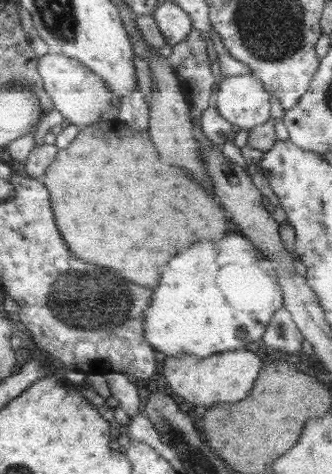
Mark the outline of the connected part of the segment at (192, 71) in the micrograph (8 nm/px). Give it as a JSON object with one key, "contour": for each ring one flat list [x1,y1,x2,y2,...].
{"contour":[[194,29,188,39,171,47,167,62,175,68,179,85,193,113,193,122,199,124,203,112,211,107,209,100,217,84,215,74,211,72,205,38]]}

